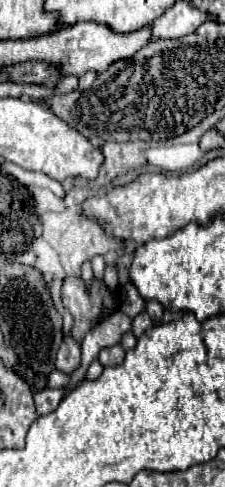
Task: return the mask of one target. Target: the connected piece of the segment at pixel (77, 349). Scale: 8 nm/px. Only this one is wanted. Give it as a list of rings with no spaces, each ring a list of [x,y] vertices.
[[[65,336],[59,352],[57,352],[57,362],[55,366],[67,374],[71,374],[73,370],[79,368],[81,362],[81,344],[75,342],[71,336]]]

